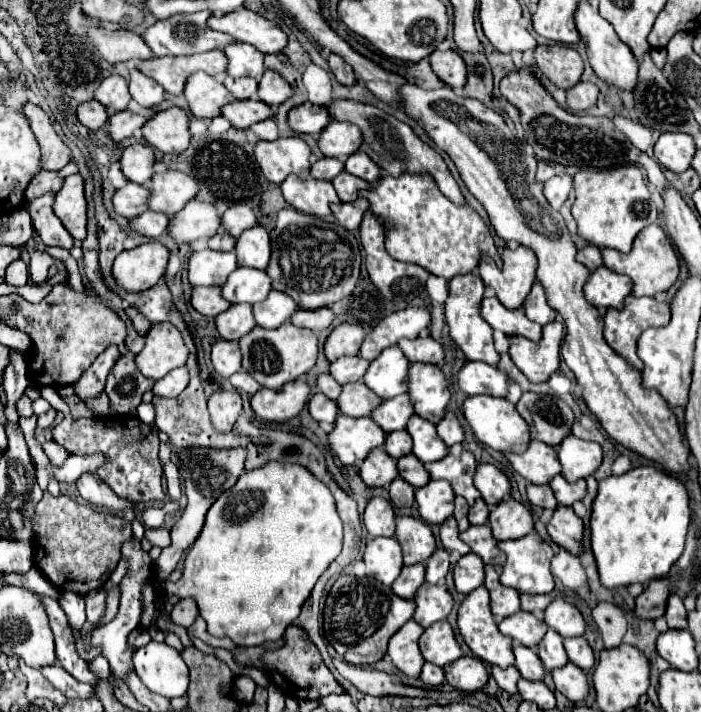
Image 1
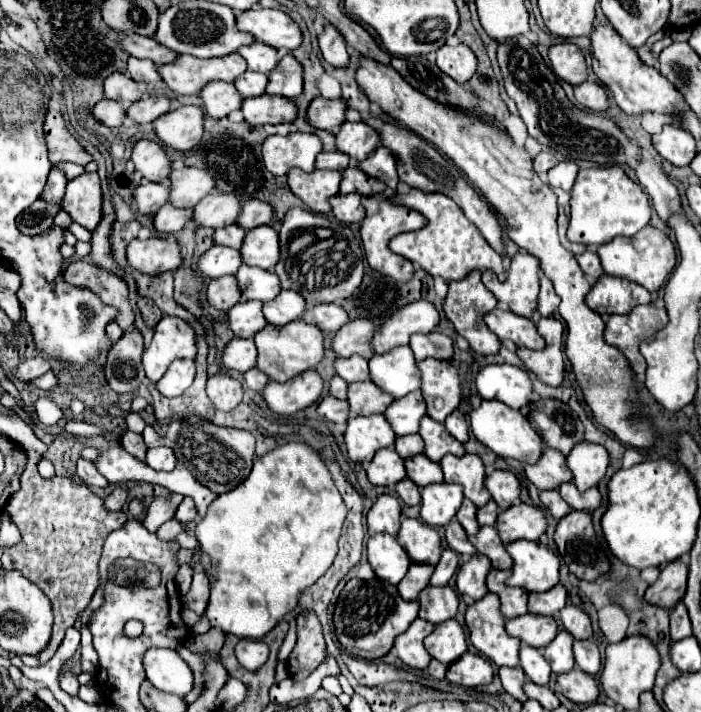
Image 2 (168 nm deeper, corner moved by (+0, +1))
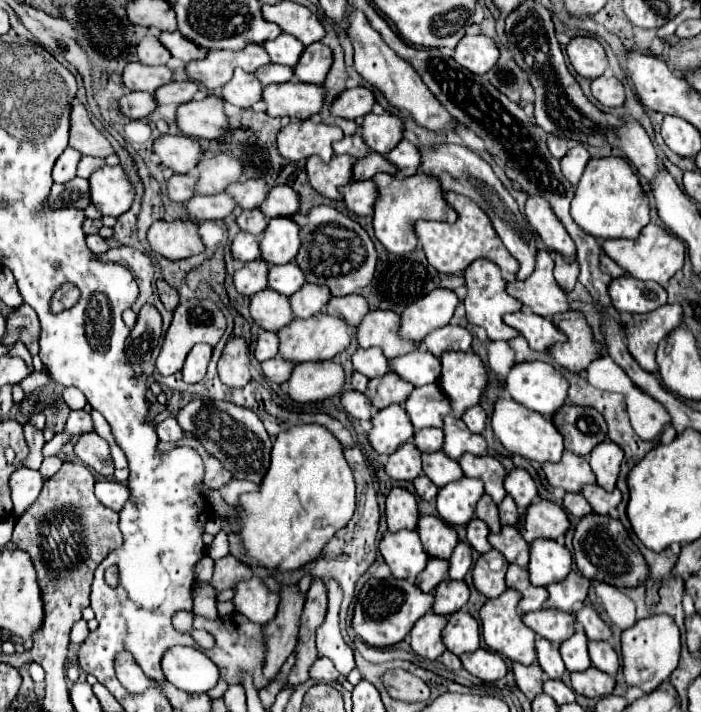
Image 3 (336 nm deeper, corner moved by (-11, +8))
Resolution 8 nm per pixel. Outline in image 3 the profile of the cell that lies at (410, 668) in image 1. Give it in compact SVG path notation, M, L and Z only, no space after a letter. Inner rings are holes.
M433 611L423 615L423 619L419 619L419 623L415 623L415 627L411 629L411 649L425 659L439 659L445 651L445 645L441 641L445 623L447 619Z

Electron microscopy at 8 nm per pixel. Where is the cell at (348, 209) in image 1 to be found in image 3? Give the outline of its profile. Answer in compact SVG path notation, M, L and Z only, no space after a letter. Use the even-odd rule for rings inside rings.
M353 181L341 187L343 201L349 211L357 215L373 215L373 205L377 199L377 189L373 181Z

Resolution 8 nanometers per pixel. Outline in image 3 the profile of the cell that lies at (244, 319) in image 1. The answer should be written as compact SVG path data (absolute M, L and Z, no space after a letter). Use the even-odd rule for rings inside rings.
M269 287L251 297L249 313L251 319L265 331L279 331L293 319L287 297L277 295L277 291Z

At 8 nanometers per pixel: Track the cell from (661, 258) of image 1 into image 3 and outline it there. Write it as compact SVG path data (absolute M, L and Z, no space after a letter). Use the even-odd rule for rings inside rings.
M649 223L641 229L637 239L607 239L603 243L603 251L619 265L623 267L631 277L635 279L651 279L659 285L667 285L667 281L683 267L685 259L685 245L679 237L671 235L665 227L657 223Z

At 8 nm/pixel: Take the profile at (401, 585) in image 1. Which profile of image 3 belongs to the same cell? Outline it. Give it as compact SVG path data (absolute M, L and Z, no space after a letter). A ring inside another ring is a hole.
M429 559L427 561L427 567L419 573L415 585L425 591L425 593L431 593L447 575L447 569L449 569L449 563L445 559Z

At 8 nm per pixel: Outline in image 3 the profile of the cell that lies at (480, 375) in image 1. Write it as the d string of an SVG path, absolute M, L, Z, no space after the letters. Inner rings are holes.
M515 363L505 377L505 391L521 405L549 417L567 401L567 381L549 363Z

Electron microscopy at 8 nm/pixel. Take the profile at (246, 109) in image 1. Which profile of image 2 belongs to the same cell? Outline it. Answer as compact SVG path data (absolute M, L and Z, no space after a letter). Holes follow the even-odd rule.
M256 96L246 98L242 104L244 120L252 126L264 126L264 124L290 124L298 116L298 106L292 98L284 96Z

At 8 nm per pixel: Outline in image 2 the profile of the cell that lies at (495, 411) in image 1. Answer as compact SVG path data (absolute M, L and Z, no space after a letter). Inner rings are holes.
M482 400L482 404L470 414L470 426L474 436L500 458L514 458L526 464L536 464L542 456L544 442L536 430L532 430L528 418L520 410L512 410L498 400Z

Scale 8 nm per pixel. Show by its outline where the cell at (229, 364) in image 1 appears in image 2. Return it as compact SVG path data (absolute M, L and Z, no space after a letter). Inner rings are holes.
M234 338L222 356L222 364L228 370L238 370L238 372L248 372L250 368L256 366L256 346L254 340L242 340L242 338Z

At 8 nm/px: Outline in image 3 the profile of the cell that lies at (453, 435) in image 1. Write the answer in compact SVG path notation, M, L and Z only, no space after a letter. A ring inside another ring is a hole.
M475 405L475 407L471 407L471 409L467 409L467 411L463 413L463 421L465 421L465 425L469 427L471 433L481 433L481 431L485 429L487 415L485 415L485 411L481 409L481 405Z

